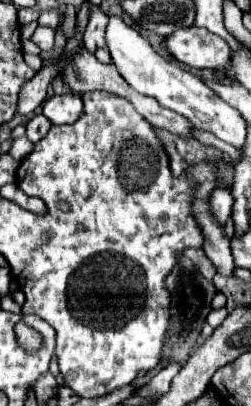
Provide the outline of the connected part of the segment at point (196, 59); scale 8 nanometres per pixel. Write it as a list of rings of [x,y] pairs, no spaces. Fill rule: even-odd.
[[[198,26],[176,30],[166,38],[166,50],[184,66],[210,70],[226,66],[232,56],[232,50],[224,38]]]

